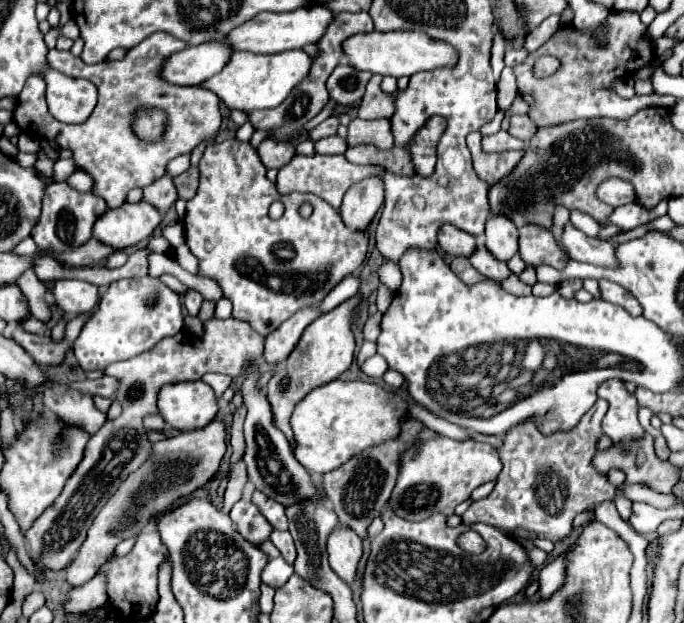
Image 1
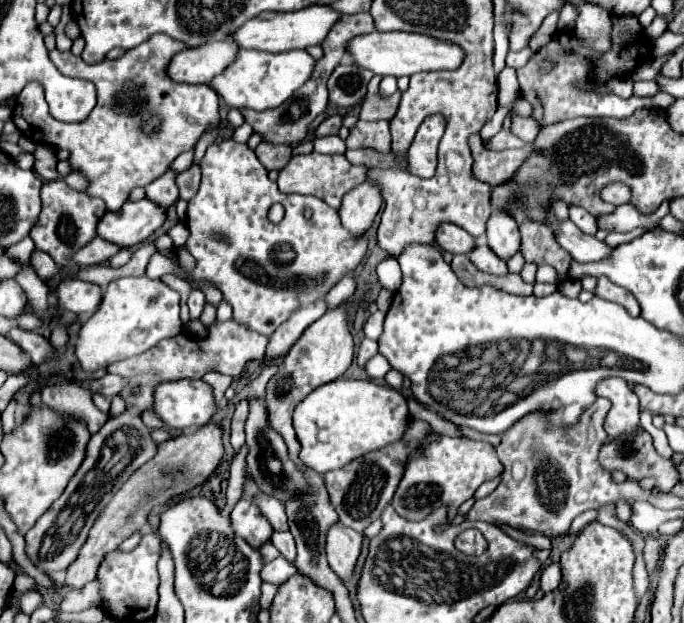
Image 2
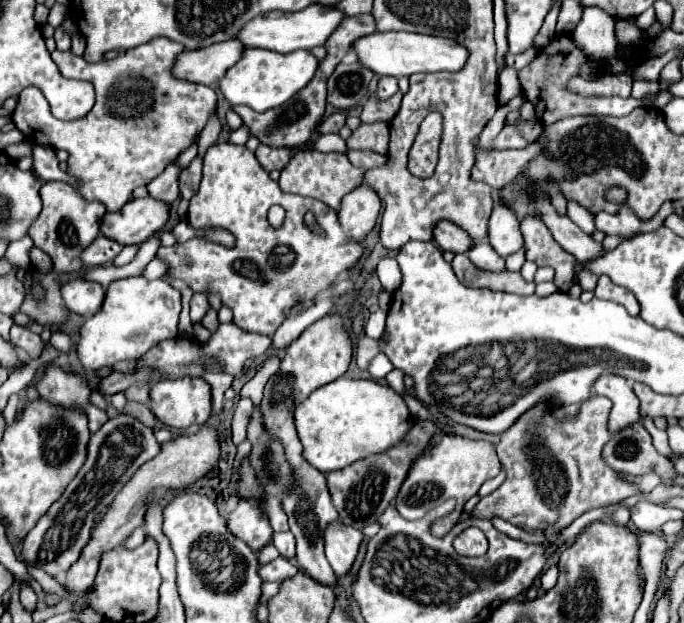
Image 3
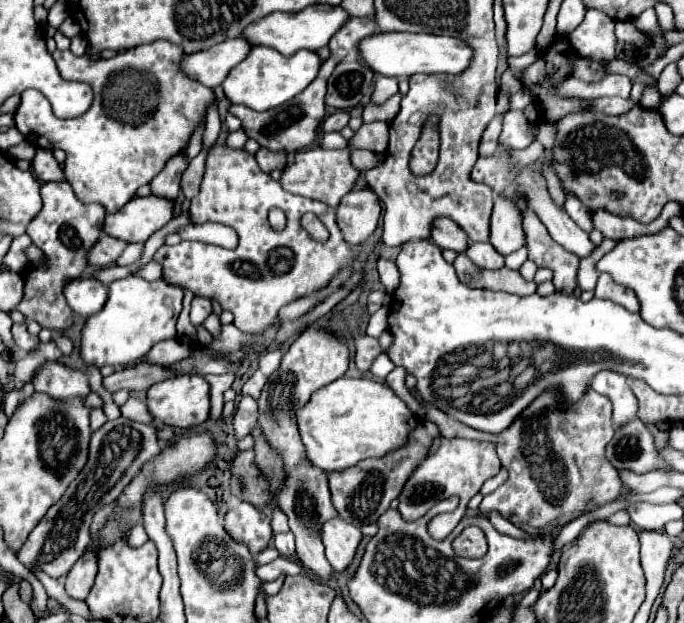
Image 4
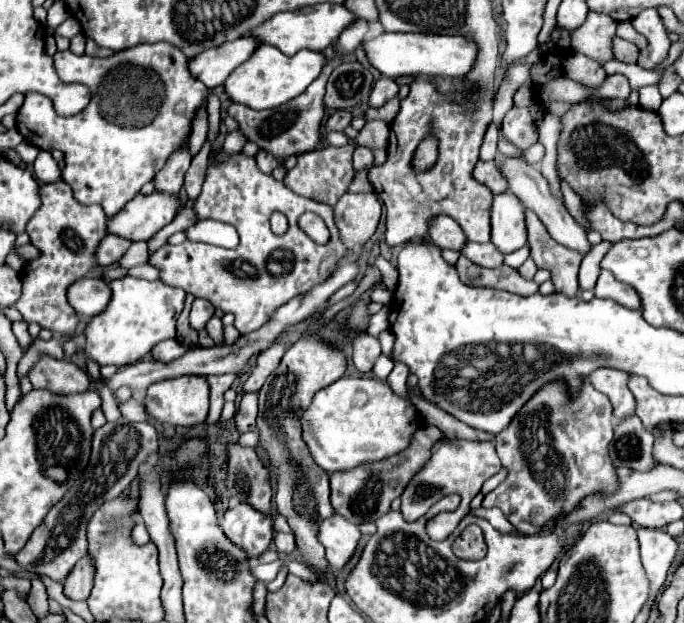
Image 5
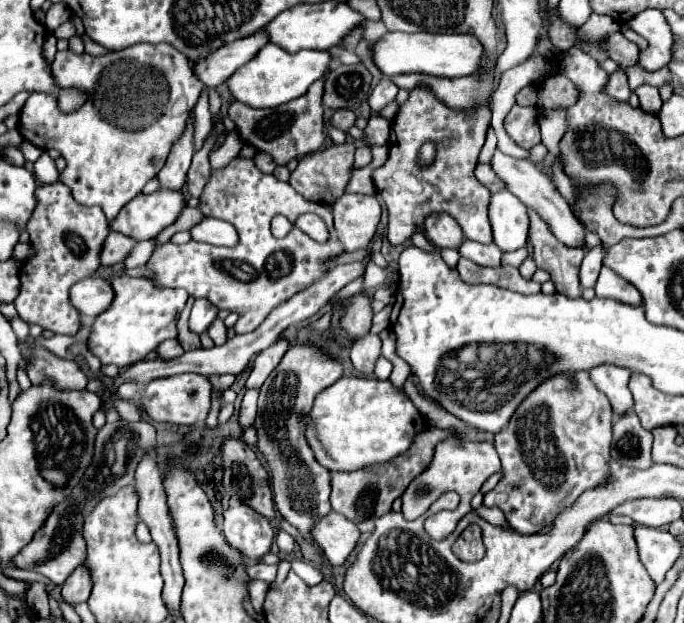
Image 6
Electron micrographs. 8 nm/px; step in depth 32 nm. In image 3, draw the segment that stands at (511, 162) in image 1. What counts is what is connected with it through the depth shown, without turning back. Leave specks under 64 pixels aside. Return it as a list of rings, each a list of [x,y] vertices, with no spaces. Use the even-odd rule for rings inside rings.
[[[476,142],[476,164],[472,168],[472,178],[490,184],[494,190],[510,184],[524,168],[540,146],[536,142],[528,144],[522,150],[484,150]]]

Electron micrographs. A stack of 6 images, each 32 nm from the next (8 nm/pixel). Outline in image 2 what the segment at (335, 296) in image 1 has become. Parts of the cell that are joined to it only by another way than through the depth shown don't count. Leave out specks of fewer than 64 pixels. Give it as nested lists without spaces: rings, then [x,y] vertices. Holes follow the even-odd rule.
[[[344,276],[326,296],[326,304],[328,304],[328,310],[330,308],[336,308],[340,306],[344,300],[348,300],[352,294],[356,292],[356,280],[352,276]]]

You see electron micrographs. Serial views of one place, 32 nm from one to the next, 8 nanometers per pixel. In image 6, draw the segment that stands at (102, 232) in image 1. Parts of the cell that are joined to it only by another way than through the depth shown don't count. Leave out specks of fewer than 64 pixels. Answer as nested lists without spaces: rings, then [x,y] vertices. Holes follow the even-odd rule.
[[[156,190],[154,194],[138,194],[110,222],[110,230],[134,240],[150,240],[170,226],[184,206],[182,192]]]

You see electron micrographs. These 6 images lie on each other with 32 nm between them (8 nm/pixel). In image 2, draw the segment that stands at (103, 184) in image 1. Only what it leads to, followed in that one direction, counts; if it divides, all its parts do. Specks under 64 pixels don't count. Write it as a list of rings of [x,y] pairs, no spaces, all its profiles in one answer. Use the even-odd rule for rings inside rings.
[[[154,34],[140,46],[128,50],[122,58],[98,64],[86,64],[72,52],[52,50],[50,60],[62,74],[94,82],[98,92],[96,108],[80,124],[60,122],[49,112],[42,84],[32,80],[18,94],[12,120],[30,140],[70,150],[72,168],[80,170],[90,180],[86,194],[102,198],[108,210],[118,210],[128,200],[132,188],[146,186],[162,176],[176,156],[192,150],[204,132],[220,126],[218,96],[212,88],[202,84],[184,86],[166,78],[170,58],[184,48],[186,44],[170,38],[168,34]],[[154,114],[162,118],[158,134],[142,134],[138,128],[140,118]]]

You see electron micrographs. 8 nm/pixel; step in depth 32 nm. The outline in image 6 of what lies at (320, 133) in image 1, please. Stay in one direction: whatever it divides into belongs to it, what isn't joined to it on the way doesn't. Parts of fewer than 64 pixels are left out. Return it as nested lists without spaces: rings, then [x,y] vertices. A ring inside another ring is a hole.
[[[336,110],[334,116],[330,118],[330,124],[332,124],[334,128],[346,132],[346,130],[354,124],[354,120],[356,120],[356,116],[354,116],[352,110]]]

